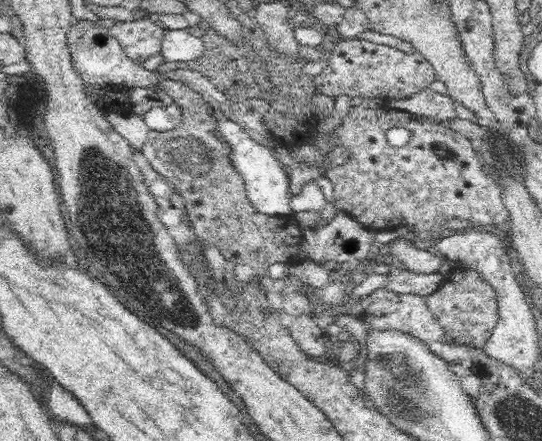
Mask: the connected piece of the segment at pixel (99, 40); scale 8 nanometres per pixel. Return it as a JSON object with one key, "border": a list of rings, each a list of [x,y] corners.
{"border":[[[74,20],[67,37],[67,44],[76,73],[88,85],[108,86],[123,84],[127,88],[157,88],[159,80],[163,77],[163,75],[144,69],[142,65],[130,60],[126,56],[124,49],[109,32],[109,28],[98,26],[96,21]]]}

